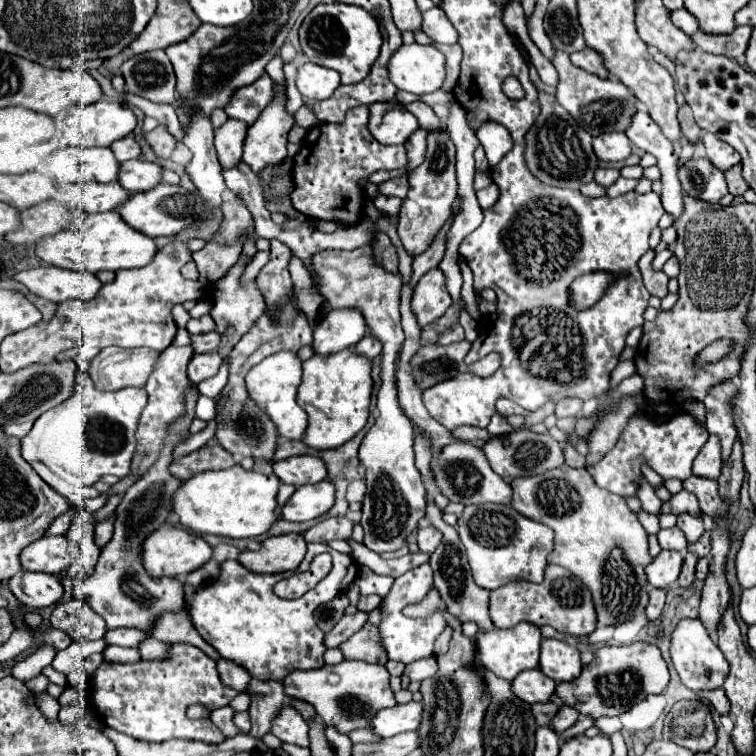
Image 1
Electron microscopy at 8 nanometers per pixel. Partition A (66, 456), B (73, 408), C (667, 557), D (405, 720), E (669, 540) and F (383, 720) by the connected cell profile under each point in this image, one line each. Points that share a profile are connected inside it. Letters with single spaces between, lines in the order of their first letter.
A B
C
D F
E

